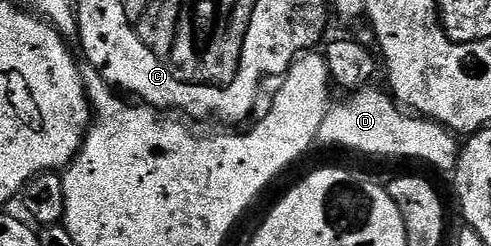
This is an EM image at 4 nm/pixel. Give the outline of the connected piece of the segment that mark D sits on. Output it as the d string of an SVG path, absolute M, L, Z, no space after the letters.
M369 85L361 90L353 91L347 96L345 103L329 106L328 116L322 121L318 139L322 144L329 143L332 147L345 147L348 151L361 151L364 155L393 155L396 159L421 159L440 171L455 172L458 158L457 136L449 131L443 123L435 123L433 119L413 117L405 108L396 102L387 90L375 91Z

